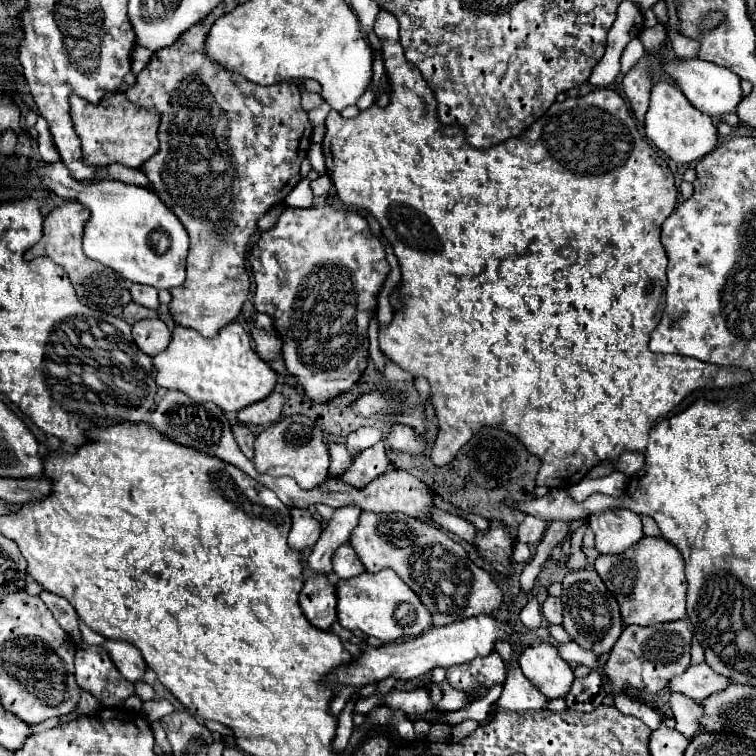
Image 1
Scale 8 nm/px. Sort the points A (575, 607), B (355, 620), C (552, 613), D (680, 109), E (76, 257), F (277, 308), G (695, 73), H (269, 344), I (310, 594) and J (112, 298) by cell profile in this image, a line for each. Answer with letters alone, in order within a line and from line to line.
A
B
C
D
E J
F
G
H
I

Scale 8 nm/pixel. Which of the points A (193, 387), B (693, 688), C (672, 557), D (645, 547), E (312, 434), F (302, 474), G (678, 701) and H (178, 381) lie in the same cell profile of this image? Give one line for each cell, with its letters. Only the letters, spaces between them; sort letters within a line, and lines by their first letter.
A H
B
C D
E F
G

